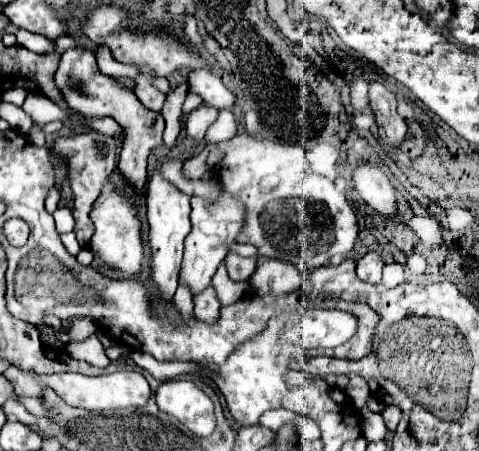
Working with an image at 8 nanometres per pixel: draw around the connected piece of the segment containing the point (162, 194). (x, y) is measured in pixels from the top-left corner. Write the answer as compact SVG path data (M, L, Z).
M153 169L153 175L147 183L147 219L149 219L149 245L151 245L151 279L159 287L163 299L171 301L177 289L177 277L181 271L183 259L183 241L191 231L189 223L189 199L191 195L183 193L177 185L169 183L159 169Z

